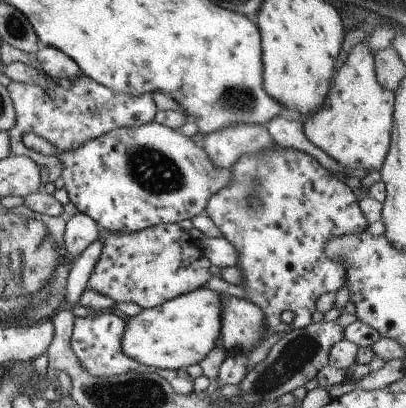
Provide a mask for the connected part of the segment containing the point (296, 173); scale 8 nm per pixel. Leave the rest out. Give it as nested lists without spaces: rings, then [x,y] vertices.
[[[274,142],[274,148],[268,150],[266,153],[250,154],[242,156],[234,165],[229,168],[232,170],[232,182],[225,188],[222,188],[219,192],[216,192],[208,200],[205,214],[209,215],[209,218],[219,227],[219,230],[231,244],[237,249],[240,254],[237,268],[241,270],[245,276],[245,284],[241,286],[248,294],[249,300],[256,304],[264,314],[266,318],[266,336],[270,336],[272,333],[284,332],[288,333],[295,329],[302,329],[309,326],[312,320],[312,314],[316,310],[317,302],[321,298],[322,294],[334,292],[337,293],[345,282],[346,272],[345,266],[340,261],[332,261],[325,256],[324,248],[327,241],[334,239],[335,237],[341,237],[348,234],[360,233],[362,230],[368,228],[368,222],[360,209],[357,197],[351,188],[339,181],[333,176],[329,170],[325,169],[319,162],[311,155],[308,155],[304,151],[298,151],[291,147],[282,148]]]

